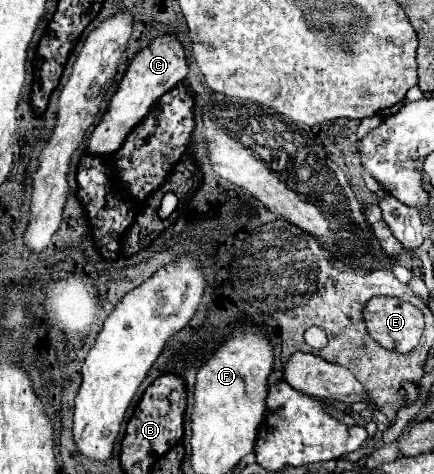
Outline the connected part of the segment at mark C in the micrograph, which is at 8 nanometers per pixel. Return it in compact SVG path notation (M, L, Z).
M170 34L160 36L154 42L150 42L146 48L142 48L130 62L128 70L124 72L122 80L118 82L116 92L108 100L108 108L104 110L102 120L94 126L94 130L88 138L88 144L86 144L86 152L94 154L94 156L114 154L124 144L124 140L132 132L132 128L142 122L142 118L148 114L150 106L162 94L166 94L170 88L174 88L178 82L182 82L186 78L186 74L188 74L188 68L186 68L184 48L176 36L170 36Z

